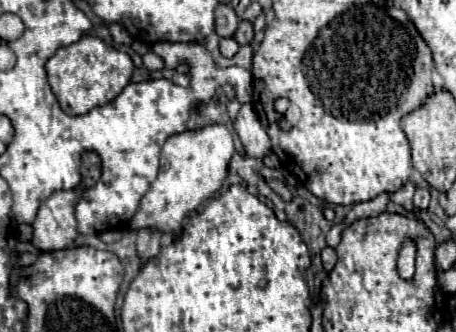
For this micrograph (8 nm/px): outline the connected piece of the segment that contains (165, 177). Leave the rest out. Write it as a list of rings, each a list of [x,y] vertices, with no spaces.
[[[206,125],[194,131],[182,131],[168,137],[160,153],[160,171],[148,193],[140,201],[140,209],[130,219],[130,229],[154,227],[164,233],[178,231],[184,217],[212,197],[224,183],[228,163],[234,153],[234,141],[224,125]]]

